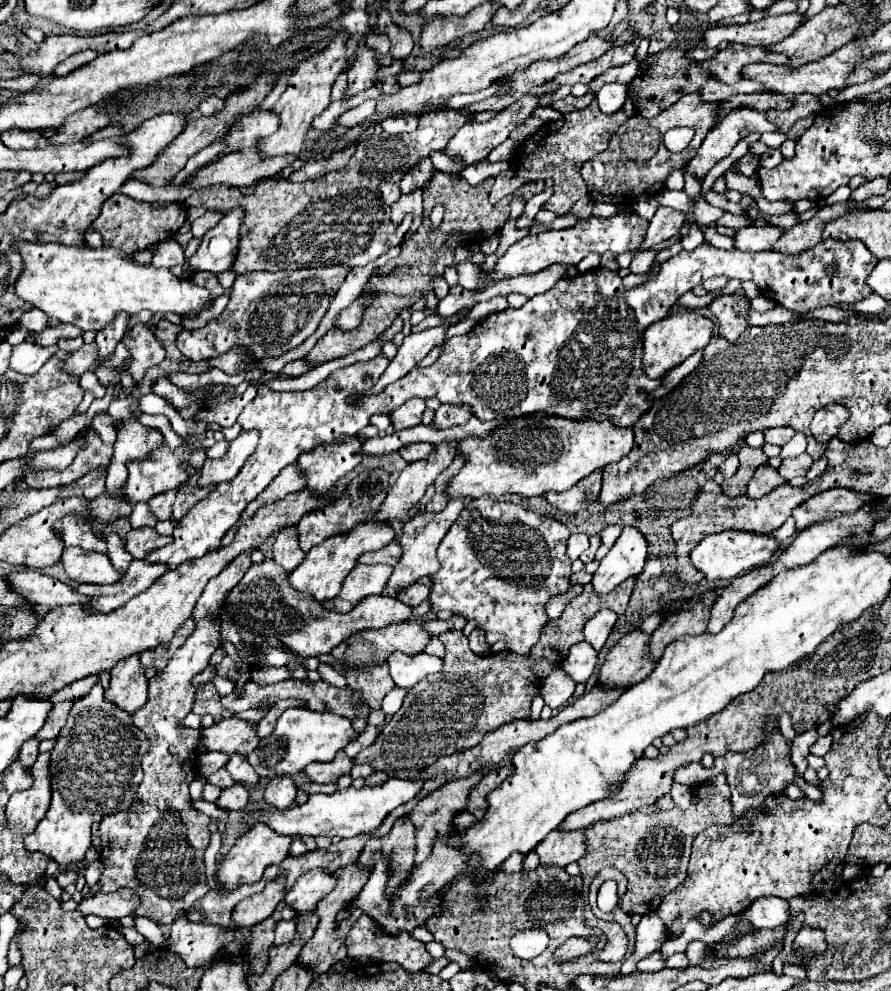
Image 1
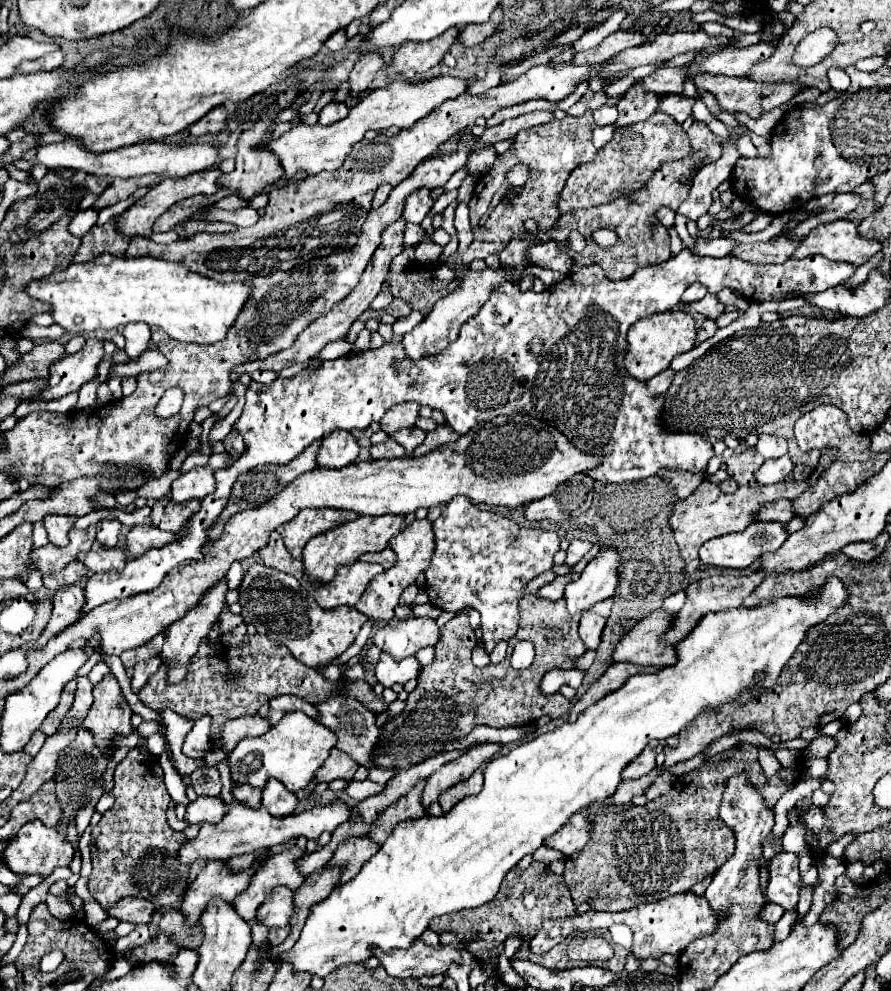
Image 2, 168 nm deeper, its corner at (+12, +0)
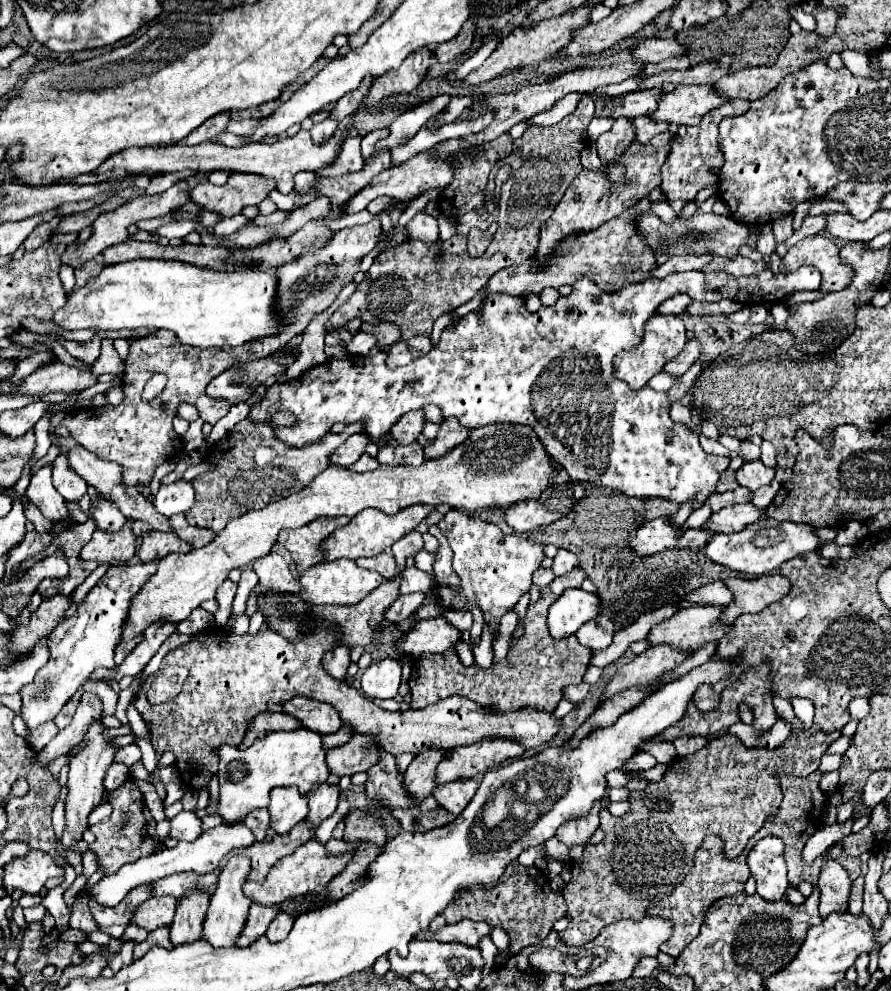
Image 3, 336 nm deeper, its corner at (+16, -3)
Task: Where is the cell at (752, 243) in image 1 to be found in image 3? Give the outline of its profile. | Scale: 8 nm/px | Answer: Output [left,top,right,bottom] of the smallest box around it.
[650,253,712,277]

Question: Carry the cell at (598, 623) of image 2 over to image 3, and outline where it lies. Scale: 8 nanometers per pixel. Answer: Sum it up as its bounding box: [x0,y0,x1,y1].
[576,615,614,651]

